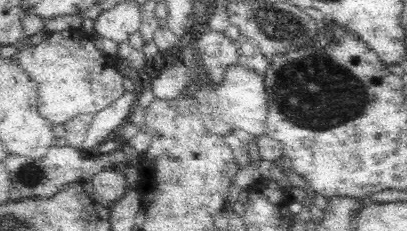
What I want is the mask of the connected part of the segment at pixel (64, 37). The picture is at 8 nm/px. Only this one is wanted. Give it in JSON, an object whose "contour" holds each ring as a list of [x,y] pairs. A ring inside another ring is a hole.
{"contour":[[[82,29],[51,32],[38,45],[19,50],[17,58],[29,78],[37,82],[38,112],[51,123],[65,124],[79,114],[95,115],[125,93],[125,78],[116,59],[97,49]]]}

